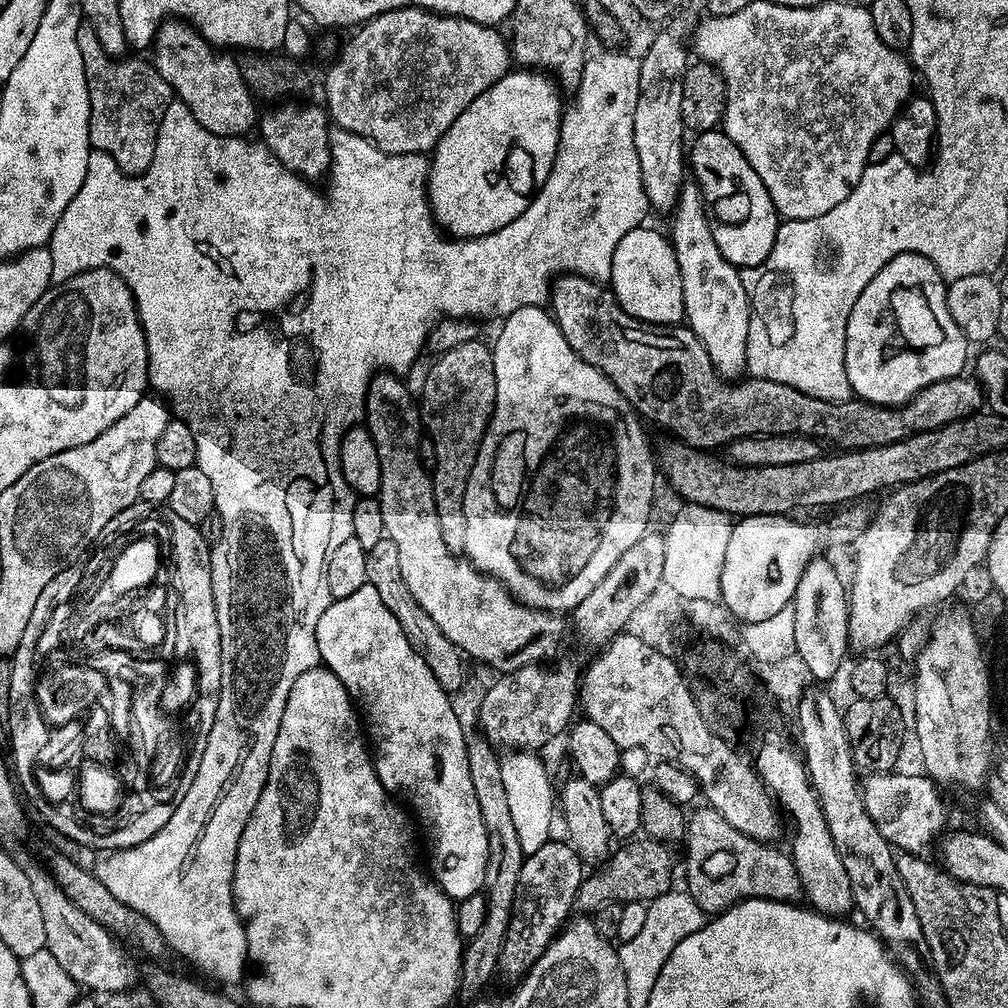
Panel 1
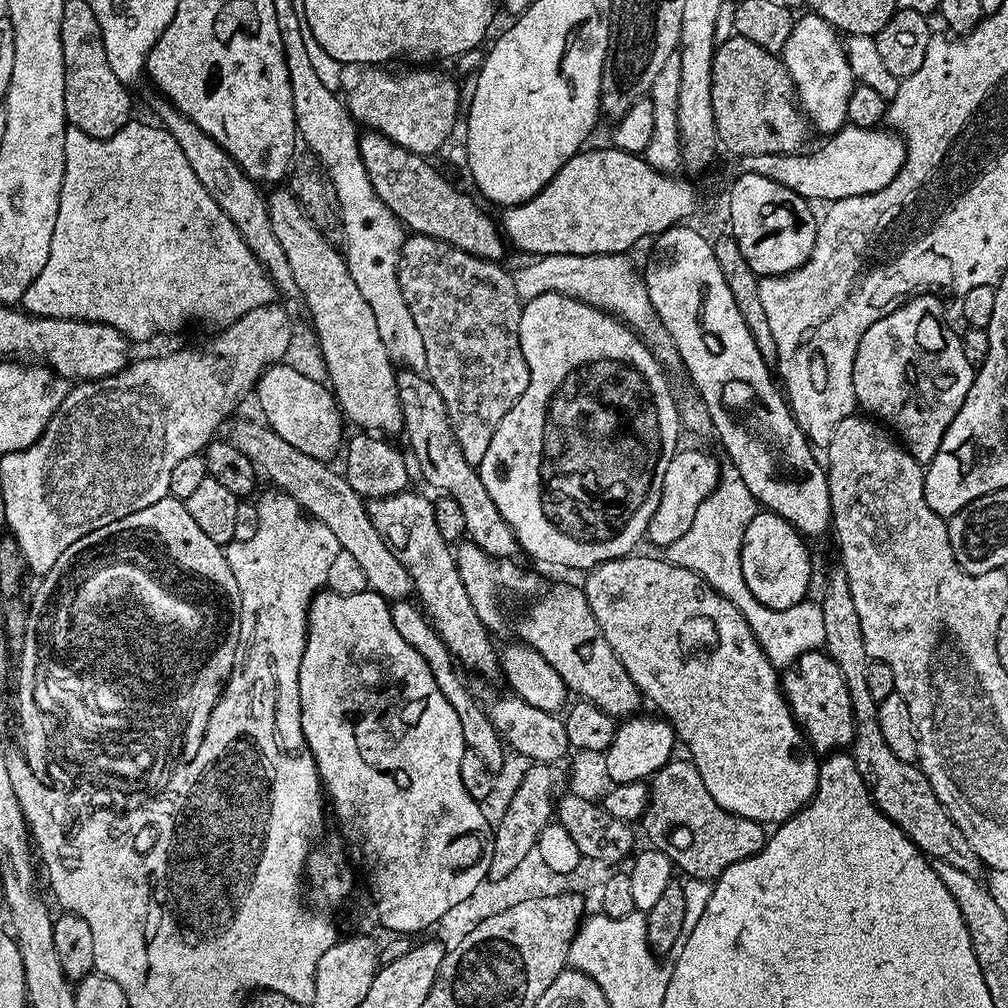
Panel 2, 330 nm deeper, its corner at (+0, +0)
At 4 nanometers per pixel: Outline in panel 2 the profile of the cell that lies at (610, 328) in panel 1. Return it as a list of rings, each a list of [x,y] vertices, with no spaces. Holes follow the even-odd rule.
[[[368,130],[360,136],[360,153],[370,178],[370,186],[386,202],[397,220],[409,233],[438,238],[458,246],[468,254],[483,260],[503,261],[506,237],[488,212],[483,212],[464,192],[459,192],[431,163],[431,159],[414,154],[386,138],[382,133]]]

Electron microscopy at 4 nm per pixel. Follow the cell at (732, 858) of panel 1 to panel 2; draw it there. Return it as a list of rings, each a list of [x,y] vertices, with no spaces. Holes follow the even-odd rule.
[[[673,758],[666,766],[662,766],[651,777],[648,790],[648,808],[644,812],[642,827],[648,835],[647,843],[671,858],[673,865],[685,873],[685,877],[693,880],[715,881],[734,862],[742,862],[764,849],[766,839],[765,825],[754,822],[750,818],[735,816],[733,812],[722,810],[714,798],[710,798],[710,790],[706,790],[706,782],[702,782],[702,774],[693,766],[691,759]]]

